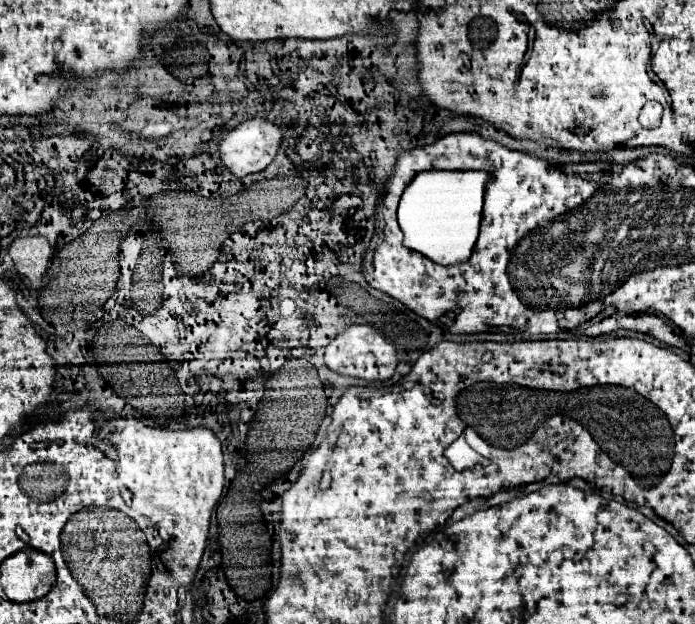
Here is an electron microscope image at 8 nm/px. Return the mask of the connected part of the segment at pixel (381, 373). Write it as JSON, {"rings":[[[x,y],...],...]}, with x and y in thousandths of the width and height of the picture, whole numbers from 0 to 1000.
{"rings":[[[508,519],[471,554],[468,583],[488,599],[540,612],[540,609],[557,609],[565,603],[571,587],[571,571],[568,571],[568,558],[540,526],[534,526],[531,519]]]}

